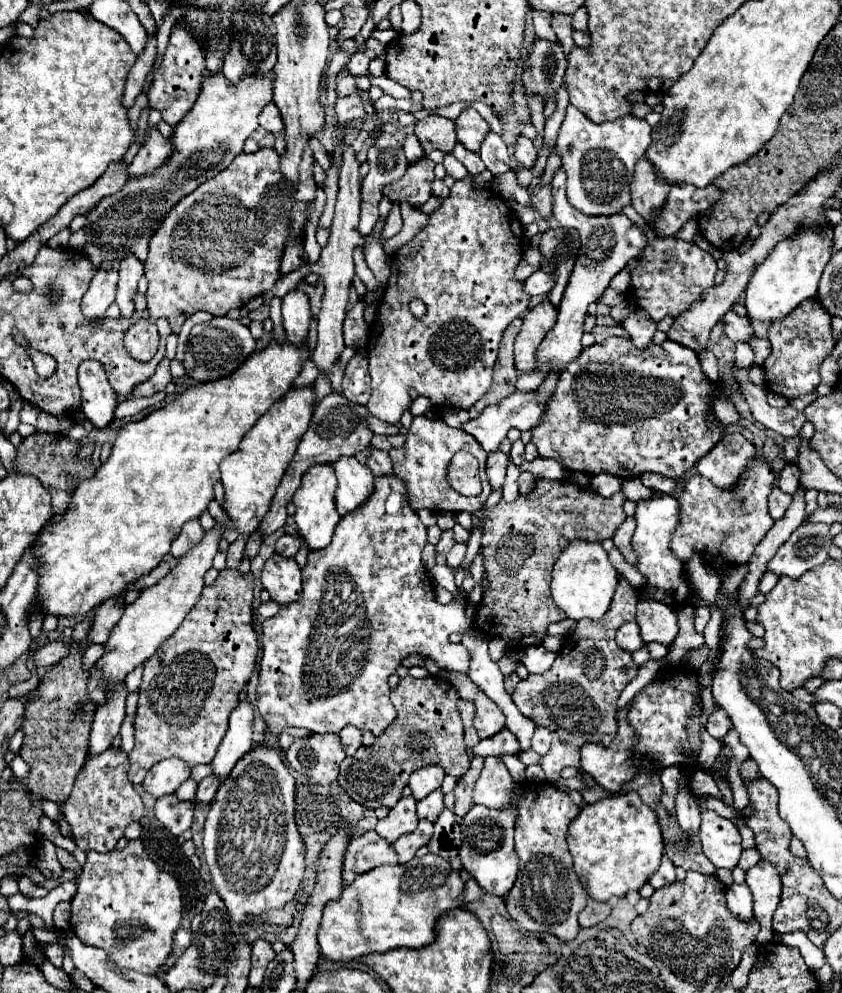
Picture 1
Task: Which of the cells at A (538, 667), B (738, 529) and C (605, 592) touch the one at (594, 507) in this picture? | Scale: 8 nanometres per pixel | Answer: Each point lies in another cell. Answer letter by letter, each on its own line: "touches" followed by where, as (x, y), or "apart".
A: touches (529, 646)
B: apart
C: touches (552, 571)

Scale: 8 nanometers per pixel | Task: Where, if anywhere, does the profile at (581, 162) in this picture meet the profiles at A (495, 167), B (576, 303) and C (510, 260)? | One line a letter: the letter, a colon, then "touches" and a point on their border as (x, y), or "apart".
A: apart
B: touches (576, 207)
C: apart

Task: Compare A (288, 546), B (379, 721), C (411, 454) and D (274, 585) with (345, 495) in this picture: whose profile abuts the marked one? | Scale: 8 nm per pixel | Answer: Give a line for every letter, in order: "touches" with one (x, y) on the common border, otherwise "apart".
A: apart
B: touches (364, 501)
C: apart
D: apart

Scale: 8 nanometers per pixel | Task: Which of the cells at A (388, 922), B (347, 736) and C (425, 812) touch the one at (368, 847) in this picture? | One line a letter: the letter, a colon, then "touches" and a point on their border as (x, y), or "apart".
A: touches (370, 870)
B: apart
C: apart

